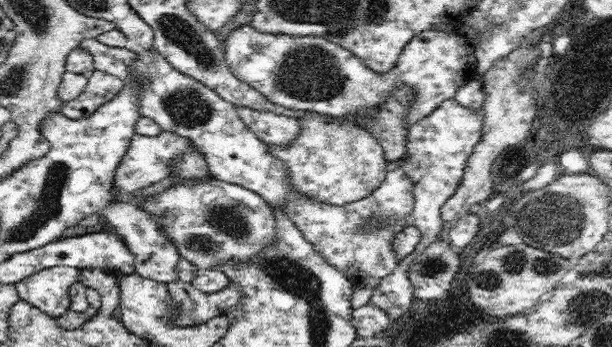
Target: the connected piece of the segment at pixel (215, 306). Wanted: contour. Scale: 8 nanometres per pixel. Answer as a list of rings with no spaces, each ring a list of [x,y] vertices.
[[[179,279],[166,284],[172,297],[172,309],[176,311],[172,322],[179,327],[199,325],[227,313],[237,305],[242,294],[234,283],[215,293],[199,291],[192,282]]]

